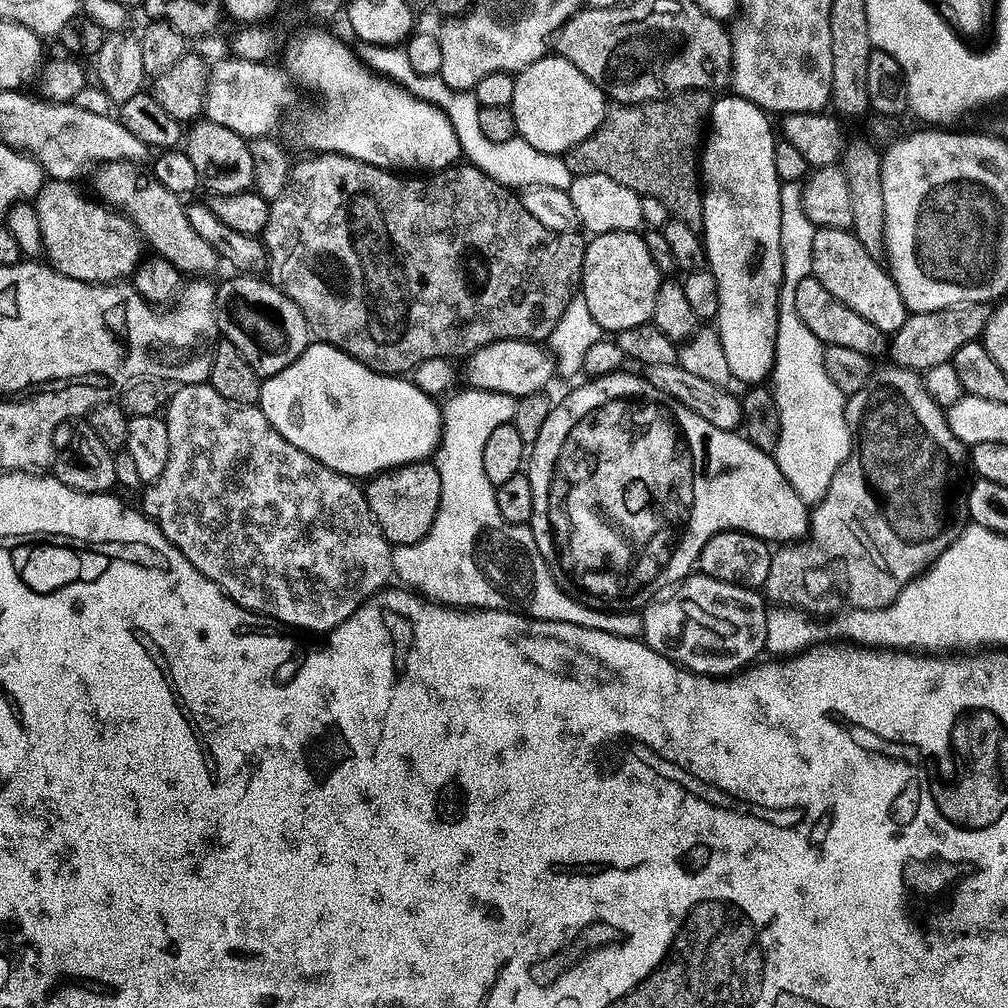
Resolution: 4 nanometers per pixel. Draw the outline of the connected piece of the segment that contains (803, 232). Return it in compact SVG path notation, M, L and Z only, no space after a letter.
M786 184L783 185L781 190L781 204L782 204L782 250L784 251L784 284L779 287L779 311L780 321L778 322L777 332L777 350L776 350L776 365L772 371L770 377L771 387L774 389L774 395L776 398L776 405L780 411L780 417L782 418L782 438L778 442L776 451L774 453L774 459L778 467L782 470L782 474L790 482L790 486L794 486L796 493L803 498L805 504L809 506L815 506L824 499L825 494L830 490L830 482L834 482L834 474L838 474L838 470L845 462L852 457L852 435L848 429L848 409L846 407L846 397L842 390L838 390L838 386L834 384L830 375L826 370L826 358L824 352L826 346L819 338L814 334L814 330L810 330L810 326L806 326L806 322L802 322L802 314L798 314L798 286L802 286L802 282L809 279L813 275L812 267L814 266L814 238L817 234L816 225L810 222L810 218L806 214L804 209L804 189L799 184Z

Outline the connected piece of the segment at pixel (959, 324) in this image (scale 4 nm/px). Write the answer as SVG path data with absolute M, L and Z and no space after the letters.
M968 304L961 308L951 308L950 310L934 311L930 314L913 313L909 315L906 325L893 337L891 341L890 352L892 348L891 360L897 367L909 368L912 371L927 372L935 366L951 363L953 358L964 348L964 346L979 341L983 335L986 326L991 320L991 307L986 304Z

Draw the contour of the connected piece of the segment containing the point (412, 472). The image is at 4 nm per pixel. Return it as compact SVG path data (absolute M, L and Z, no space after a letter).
M435 463L407 464L405 468L393 468L390 472L381 472L369 484L372 485L366 488L368 505L389 544L417 544L430 535L442 502L442 478Z

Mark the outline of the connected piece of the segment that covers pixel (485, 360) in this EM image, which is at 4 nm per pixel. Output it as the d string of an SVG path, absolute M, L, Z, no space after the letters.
M503 340L484 347L467 361L467 385L471 389L509 396L515 400L543 393L557 377L557 360L543 345L528 340Z

